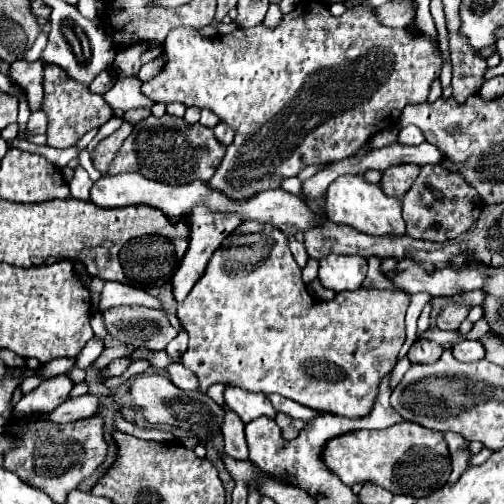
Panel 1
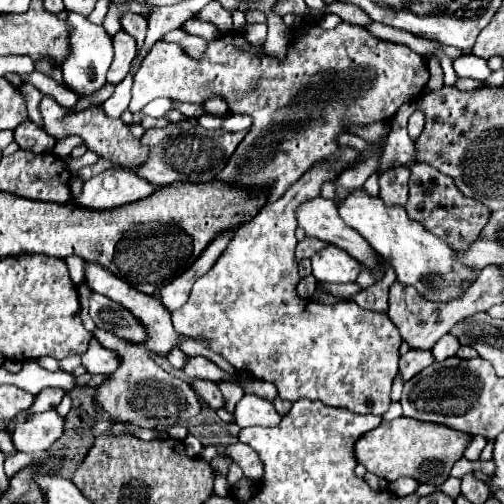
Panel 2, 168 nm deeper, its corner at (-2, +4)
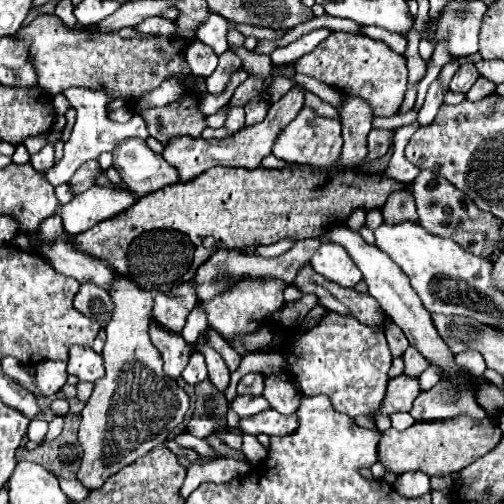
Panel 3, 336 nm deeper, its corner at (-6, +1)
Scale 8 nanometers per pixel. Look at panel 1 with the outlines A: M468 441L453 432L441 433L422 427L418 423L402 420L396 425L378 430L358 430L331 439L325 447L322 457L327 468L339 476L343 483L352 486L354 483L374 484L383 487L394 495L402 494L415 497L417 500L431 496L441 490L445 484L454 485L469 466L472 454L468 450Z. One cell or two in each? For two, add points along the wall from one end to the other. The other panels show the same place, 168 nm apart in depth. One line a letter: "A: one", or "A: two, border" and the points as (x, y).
A: two, border (444, 433), (443, 437), (451, 464), (448, 483)

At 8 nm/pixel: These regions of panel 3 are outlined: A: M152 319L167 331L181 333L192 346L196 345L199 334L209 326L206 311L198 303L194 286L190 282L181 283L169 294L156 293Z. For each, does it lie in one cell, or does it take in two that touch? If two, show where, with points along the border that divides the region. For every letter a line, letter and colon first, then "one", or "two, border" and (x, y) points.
A: two, border (197, 302), (188, 313), (180, 330), (181, 332)

